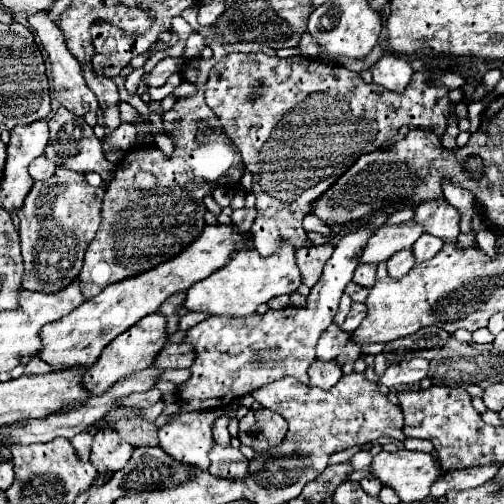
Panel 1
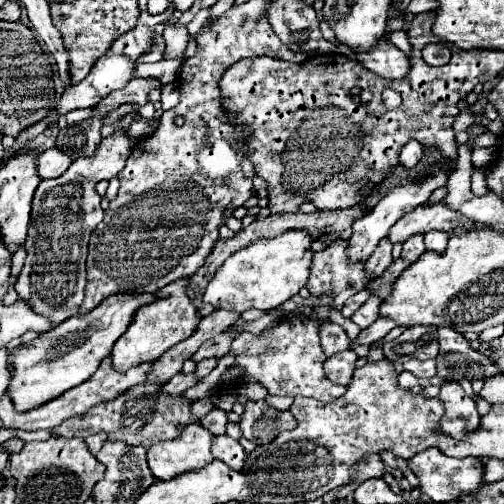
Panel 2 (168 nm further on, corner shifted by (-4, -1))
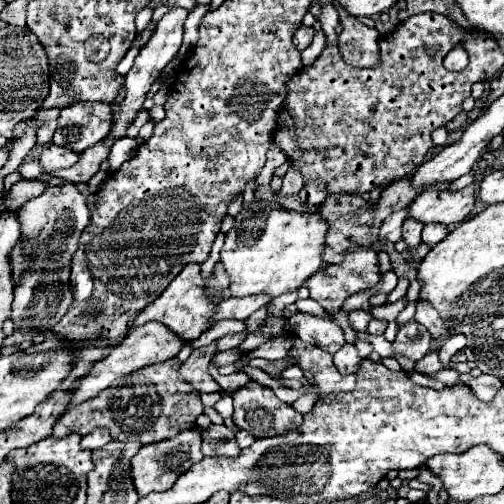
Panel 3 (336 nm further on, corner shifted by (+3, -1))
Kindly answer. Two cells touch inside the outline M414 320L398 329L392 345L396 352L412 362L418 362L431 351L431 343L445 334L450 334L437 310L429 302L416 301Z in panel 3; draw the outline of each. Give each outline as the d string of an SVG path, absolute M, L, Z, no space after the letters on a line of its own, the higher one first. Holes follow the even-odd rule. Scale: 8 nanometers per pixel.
M418 299L415 312L414 321L424 326L434 339L450 334L450 330L446 329L443 320L440 318L440 314L429 302Z
M414 320L402 325L395 339L392 342L394 350L415 363L431 351L431 343L435 340L424 326Z

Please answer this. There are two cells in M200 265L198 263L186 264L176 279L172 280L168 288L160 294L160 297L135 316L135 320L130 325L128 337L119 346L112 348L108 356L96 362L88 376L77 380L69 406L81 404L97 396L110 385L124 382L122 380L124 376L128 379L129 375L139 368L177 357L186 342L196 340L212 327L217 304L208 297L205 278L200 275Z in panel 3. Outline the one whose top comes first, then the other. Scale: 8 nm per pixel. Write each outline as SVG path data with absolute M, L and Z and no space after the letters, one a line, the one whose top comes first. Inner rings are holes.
M198 263L186 264L176 279L172 280L168 288L160 294L160 297L135 316L130 327L142 326L142 324L153 321L161 322L187 343L196 340L201 334L207 332L212 327L212 320L217 312L217 304L208 297L205 278L200 275L200 265Z
M150 322L142 324L142 326L130 327L128 337L120 343L119 346L112 348L108 356L92 366L88 376L80 378L76 382L76 388L72 391L71 403L69 406L81 404L85 400L91 399L93 396L100 394L110 385L124 382L122 378L128 379L132 372L149 364L156 364L163 360L169 360L178 356L178 352L182 350L186 344L183 338L176 335L161 322Z

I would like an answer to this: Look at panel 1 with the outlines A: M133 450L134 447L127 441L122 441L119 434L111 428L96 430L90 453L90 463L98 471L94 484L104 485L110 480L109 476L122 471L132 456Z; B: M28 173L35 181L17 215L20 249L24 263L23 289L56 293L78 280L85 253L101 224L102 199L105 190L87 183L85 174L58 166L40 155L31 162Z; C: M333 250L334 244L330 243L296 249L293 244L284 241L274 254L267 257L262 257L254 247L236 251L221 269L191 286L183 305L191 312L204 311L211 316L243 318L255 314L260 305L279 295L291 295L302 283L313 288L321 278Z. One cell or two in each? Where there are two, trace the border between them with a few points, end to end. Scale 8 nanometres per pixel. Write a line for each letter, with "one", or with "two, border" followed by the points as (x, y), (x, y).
A: one
B: two, border (58, 166), (52, 175), (35, 182)
C: two, border (296, 249), (295, 262), (302, 282)

